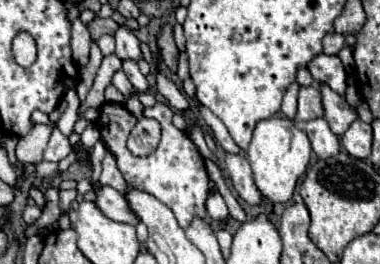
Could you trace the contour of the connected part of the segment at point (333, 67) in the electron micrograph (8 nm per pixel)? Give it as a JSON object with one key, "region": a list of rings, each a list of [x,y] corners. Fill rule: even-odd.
{"region":[[[318,54],[310,64],[308,64],[310,74],[314,76],[316,82],[328,84],[334,92],[344,96],[346,92],[346,70],[340,62],[338,56],[328,56],[328,54]]]}

